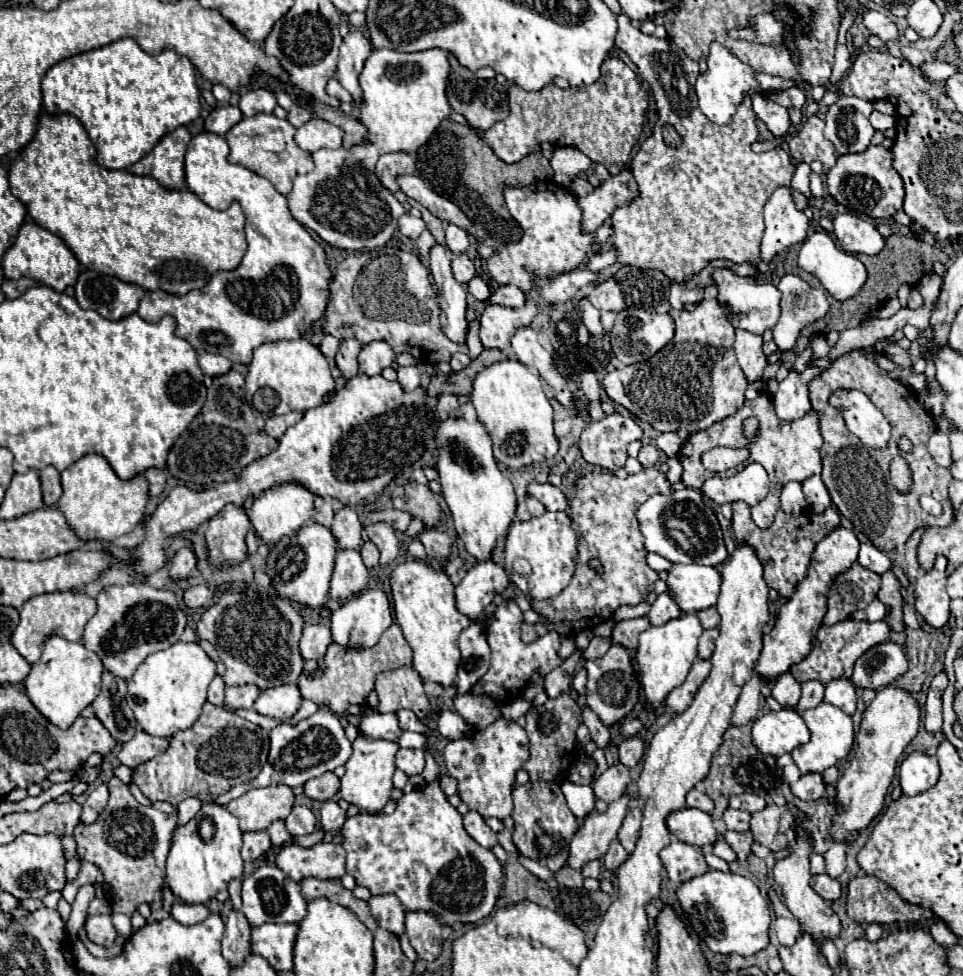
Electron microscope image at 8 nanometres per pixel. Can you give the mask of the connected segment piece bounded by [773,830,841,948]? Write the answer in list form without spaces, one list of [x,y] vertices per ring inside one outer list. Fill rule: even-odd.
[[[801,830],[797,834],[797,842],[793,846],[793,852],[783,858],[783,860],[777,860],[775,864],[775,870],[773,870],[773,876],[775,876],[775,882],[781,886],[783,890],[783,896],[785,896],[785,906],[791,910],[791,914],[799,920],[801,928],[813,936],[815,944],[821,948],[821,944],[825,940],[831,940],[831,938],[837,938],[841,934],[841,920],[839,916],[831,910],[829,902],[825,902],[809,884],[811,880],[811,872],[809,872],[809,858],[813,854],[813,840],[811,836]]]

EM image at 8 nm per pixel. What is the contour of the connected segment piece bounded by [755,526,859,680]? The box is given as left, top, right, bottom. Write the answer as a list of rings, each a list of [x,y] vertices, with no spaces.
[[[837,528],[829,536],[825,536],[811,554],[809,574],[797,584],[793,596],[779,608],[777,622],[769,634],[763,636],[763,650],[755,664],[755,672],[763,674],[769,680],[775,680],[783,672],[787,672],[797,660],[803,660],[809,654],[809,648],[813,648],[813,640],[817,634],[817,628],[823,622],[823,616],[827,612],[827,594],[833,584],[833,580],[851,568],[851,564],[857,560],[859,540],[851,530]]]

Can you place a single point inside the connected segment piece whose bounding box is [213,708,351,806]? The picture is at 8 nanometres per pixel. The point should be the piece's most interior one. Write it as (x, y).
(299, 752)

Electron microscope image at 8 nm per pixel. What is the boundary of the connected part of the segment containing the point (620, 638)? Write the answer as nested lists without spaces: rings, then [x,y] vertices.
[[[635,618],[635,620],[623,620],[617,622],[611,634],[611,640],[621,644],[627,650],[635,650],[637,648],[637,638],[641,632],[645,632],[649,628],[649,618]]]

